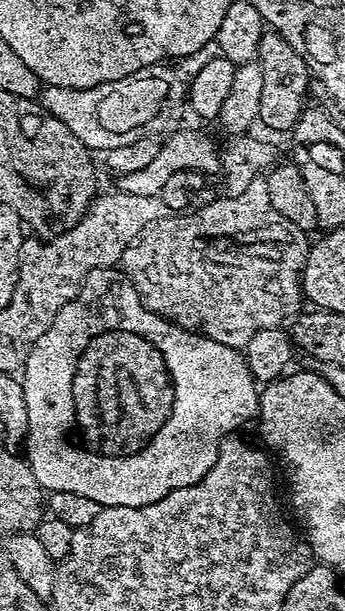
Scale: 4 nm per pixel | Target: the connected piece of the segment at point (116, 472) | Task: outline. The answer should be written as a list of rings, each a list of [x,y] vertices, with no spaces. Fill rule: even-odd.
[[[115,267],[93,269],[85,277],[77,297],[69,301],[57,313],[53,325],[35,343],[29,353],[27,364],[21,368],[21,378],[25,389],[25,409],[29,409],[29,429],[25,440],[25,458],[31,465],[31,471],[37,477],[44,492],[64,491],[65,493],[81,493],[81,497],[89,497],[105,507],[144,507],[150,503],[161,501],[169,493],[182,487],[193,485],[209,473],[213,461],[217,461],[217,453],[221,441],[234,436],[235,431],[246,419],[254,420],[259,409],[260,388],[256,379],[247,368],[244,356],[229,345],[221,345],[217,341],[197,335],[194,331],[186,331],[175,324],[153,313],[141,301],[137,289],[122,270]]]

